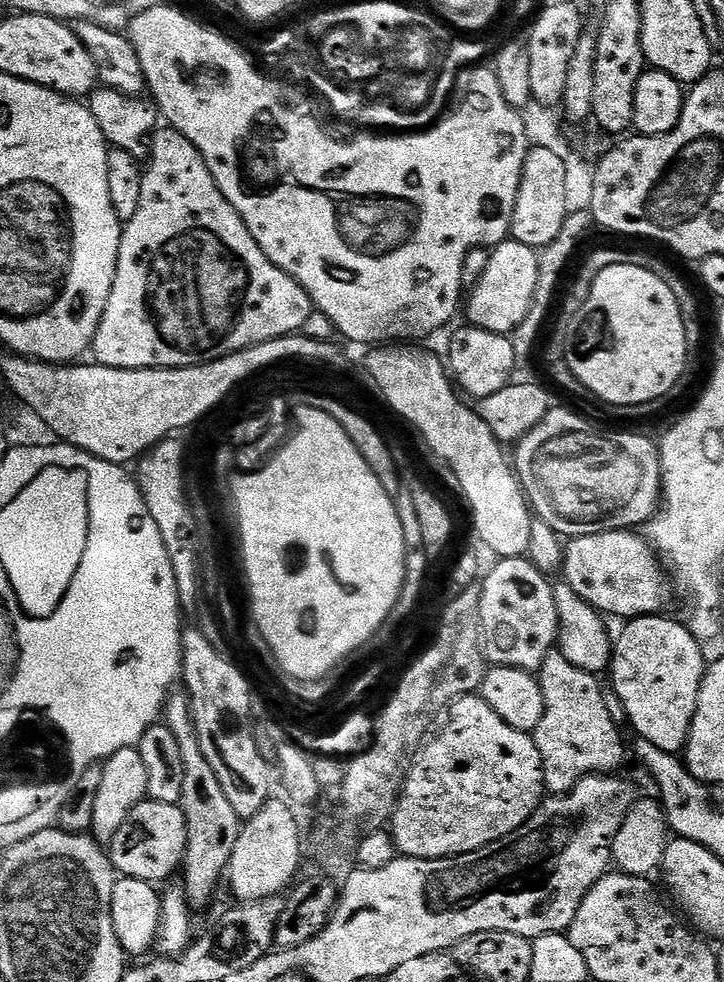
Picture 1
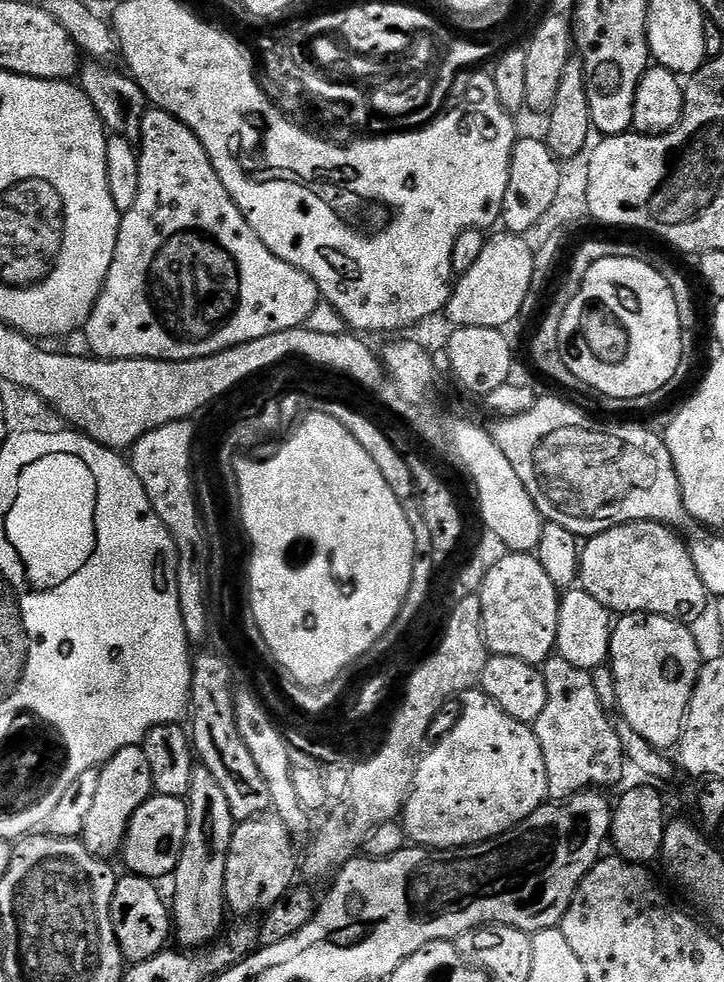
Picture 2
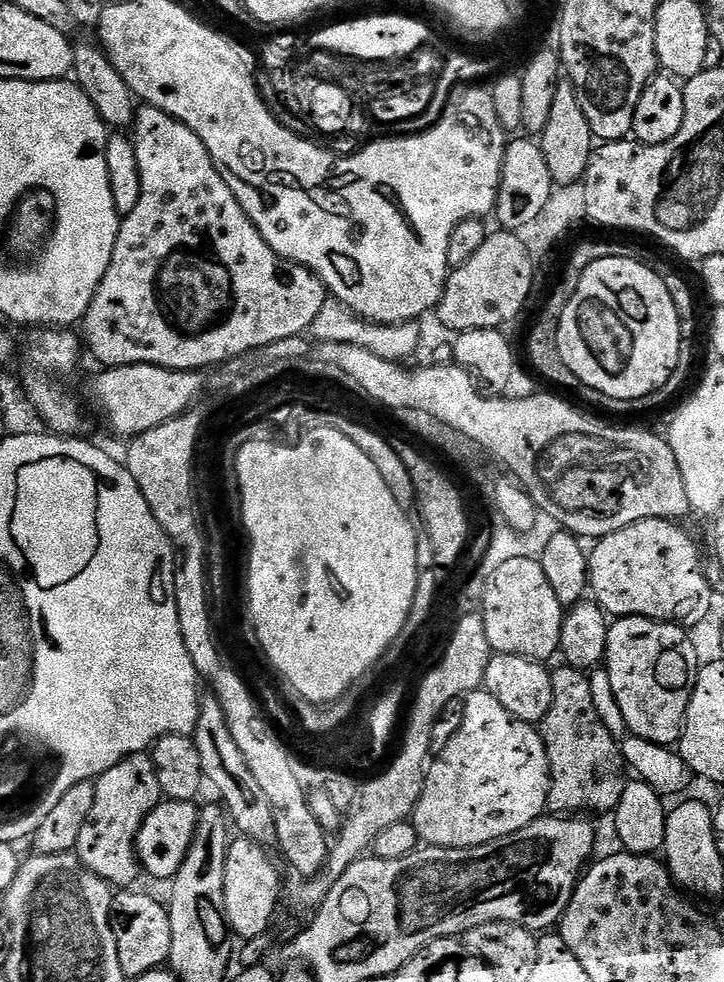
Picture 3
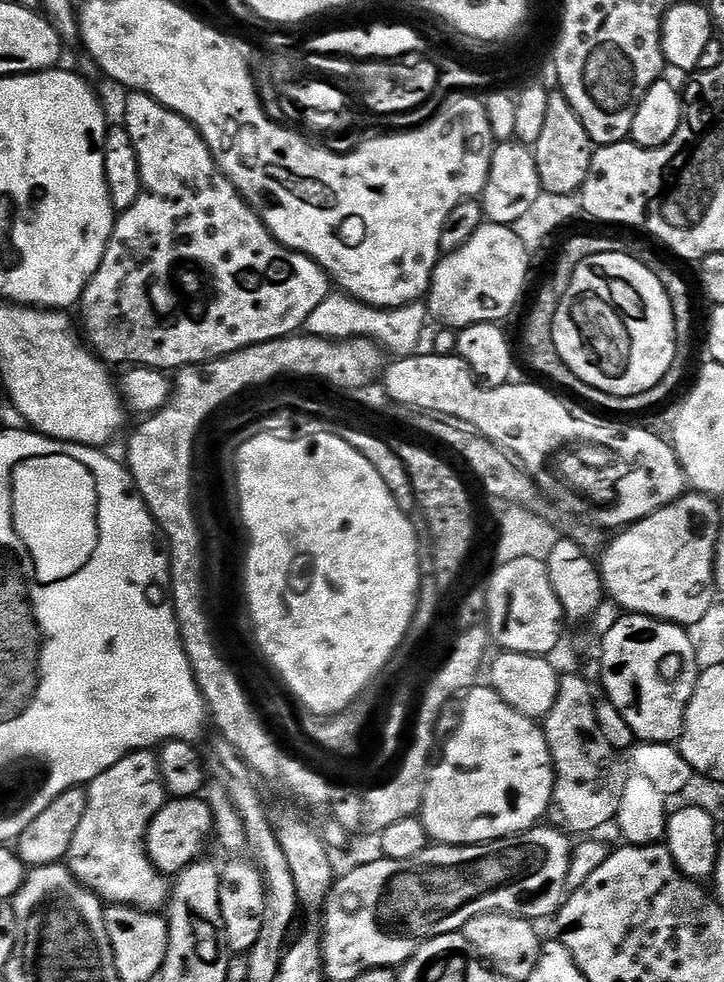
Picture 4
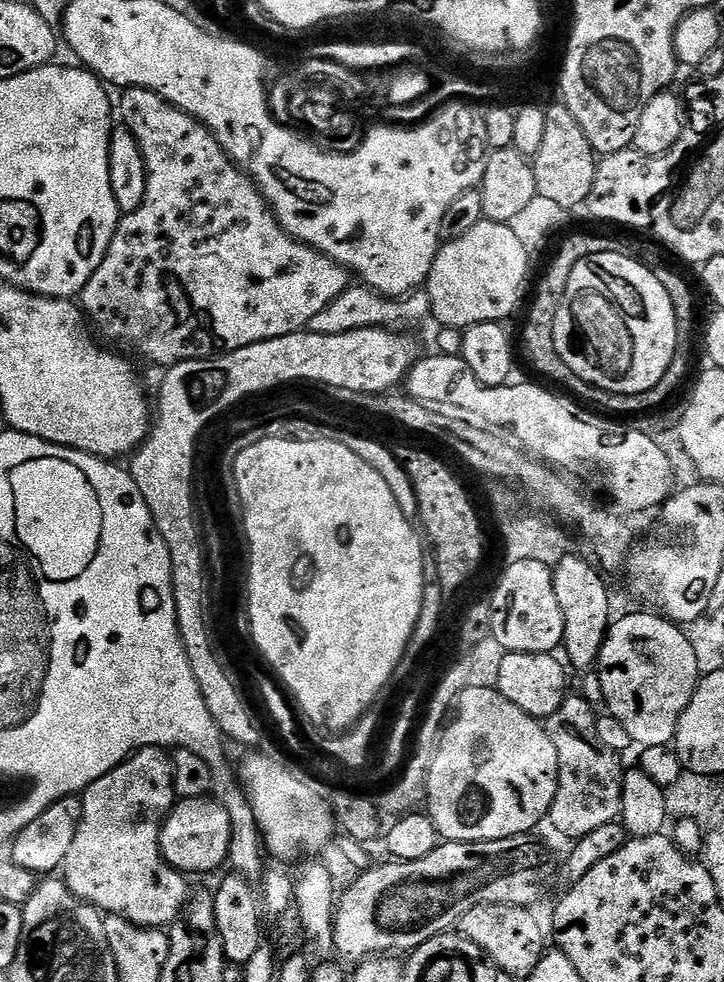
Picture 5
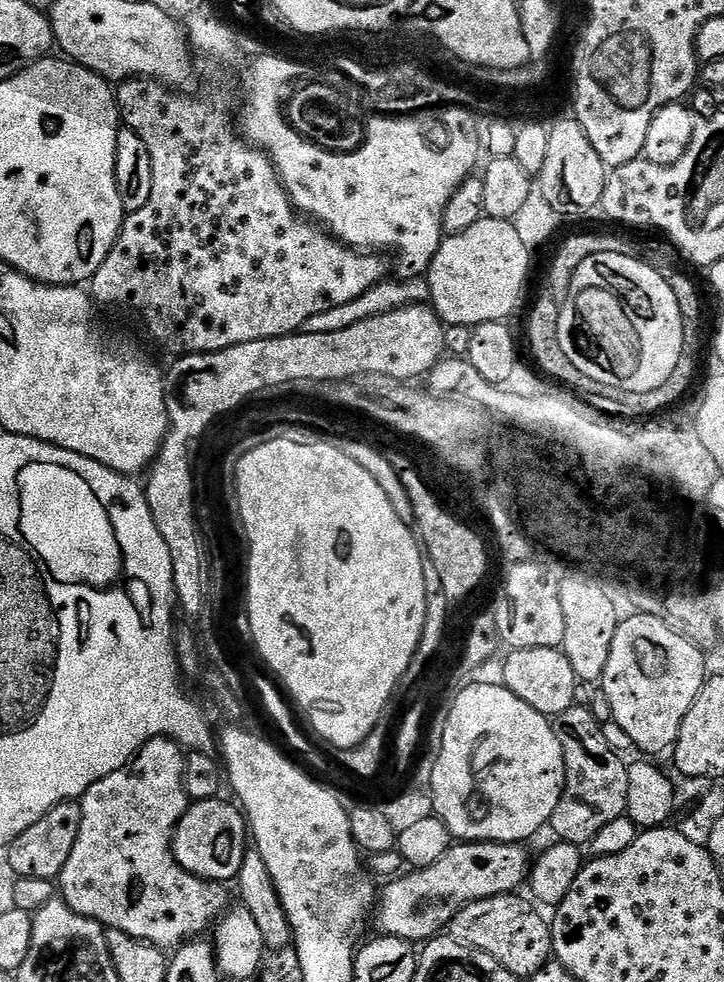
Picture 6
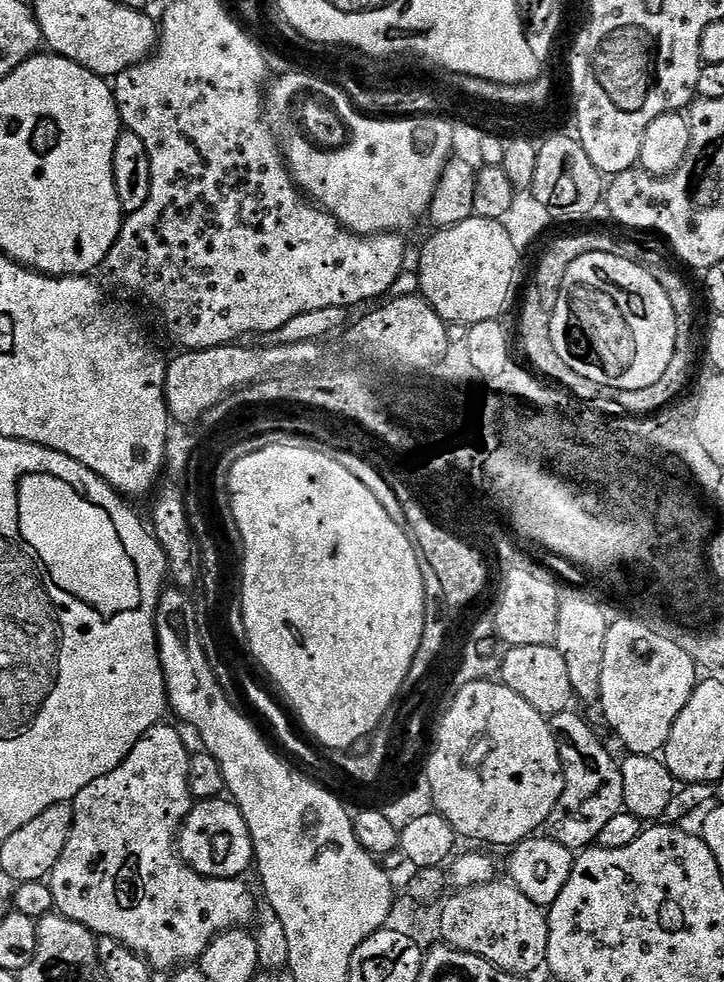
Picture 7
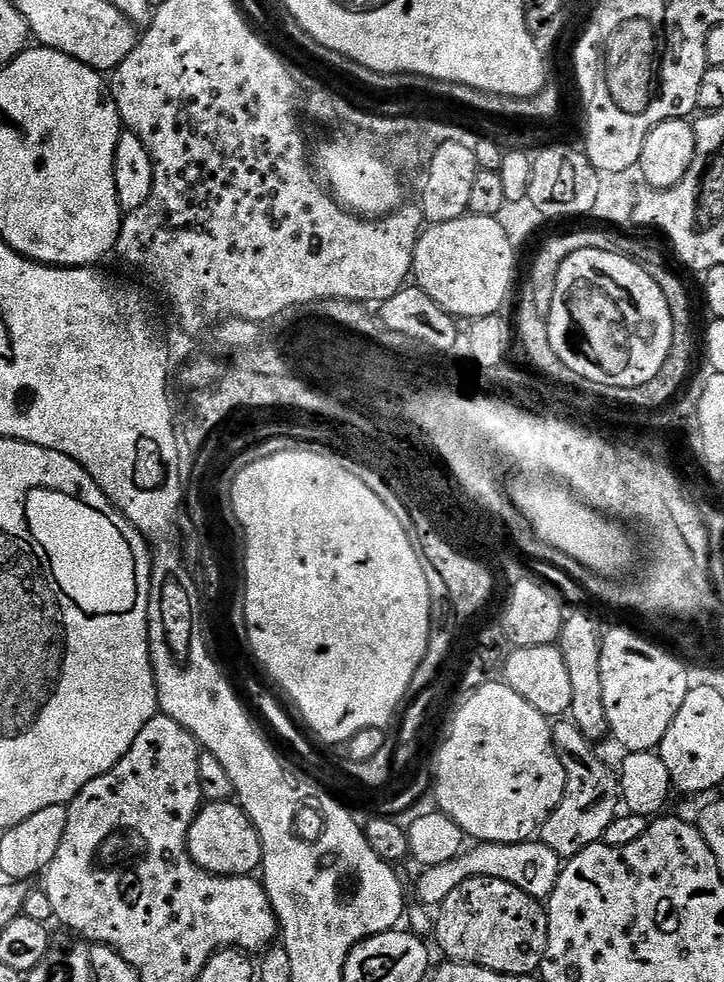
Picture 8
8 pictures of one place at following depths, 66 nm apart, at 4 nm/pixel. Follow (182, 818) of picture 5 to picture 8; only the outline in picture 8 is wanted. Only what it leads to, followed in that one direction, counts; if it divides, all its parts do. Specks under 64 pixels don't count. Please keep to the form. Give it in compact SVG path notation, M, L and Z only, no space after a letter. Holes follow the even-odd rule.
M236 802L205 803L201 807L188 831L188 853L199 868L215 876L252 876L264 859L260 835Z

